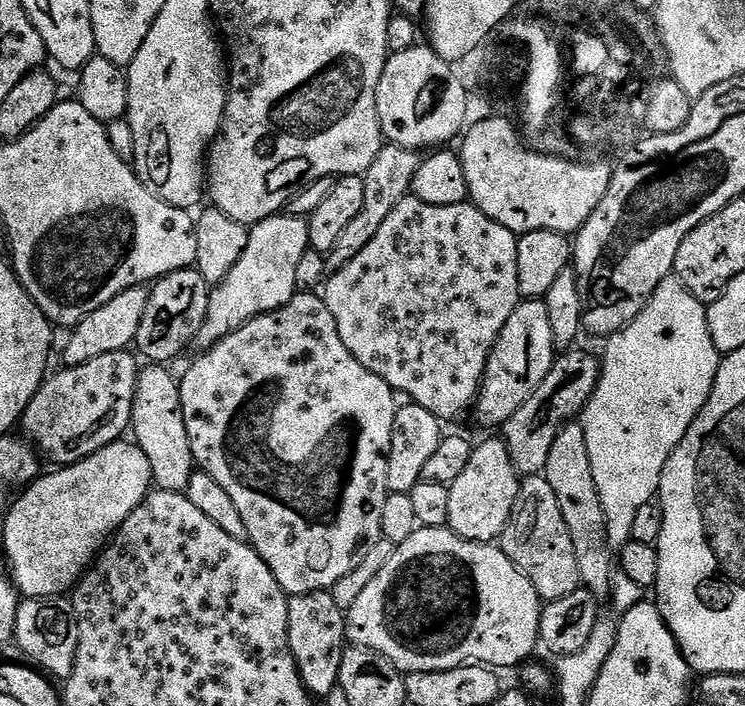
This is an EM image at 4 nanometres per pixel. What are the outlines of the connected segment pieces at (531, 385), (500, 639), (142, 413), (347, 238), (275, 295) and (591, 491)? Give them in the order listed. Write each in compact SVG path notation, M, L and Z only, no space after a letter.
M524 298L510 314L510 322L502 326L498 342L492 347L488 365L484 371L484 381L476 396L474 413L476 420L484 428L499 429L538 390L542 378L550 374L552 361L556 359L558 349L554 342L554 333L550 330L550 317L543 299Z
M419 527L414 534L410 534L410 538L406 538L406 542L393 547L386 566L382 566L382 570L378 570L374 582L370 582L370 586L366 586L366 590L362 590L362 594L358 594L358 602L354 602L354 606L347 609L346 615L348 617L348 638L355 647L369 648L378 654L382 654L393 666L407 674L409 672L450 670L451 668L460 668L464 664L473 662L491 666L497 670L512 668L515 664L517 666L523 665L531 657L528 655L535 648L538 648L541 611L542 601L540 595L534 590L530 578L526 578L526 574L522 574L522 570L518 570L514 566L514 562L510 562L510 558L506 558L504 551L495 543L468 541L466 538L460 537L458 533L452 531L449 527Z
M154 363L141 367L130 432L136 435L134 443L150 461L153 485L162 492L184 492L194 471L194 461L182 414L180 386L177 377L168 371L167 367Z
M385 143L384 147L378 150L378 158L374 158L374 162L370 162L367 172L363 173L366 194L362 201L362 210L350 221L350 226L346 226L346 230L339 236L338 242L334 242L334 250L326 253L329 273L342 270L342 266L346 266L346 262L358 258L358 254L362 254L362 250L366 250L370 238L374 238L374 234L378 234L382 222L386 222L386 218L390 218L390 210L394 210L394 206L398 206L398 202L402 202L405 196L411 193L414 174L418 170L421 159L419 151L403 148L397 144Z
M277 214L251 225L242 258L238 258L234 270L209 291L206 322L202 322L202 330L198 330L195 347L200 350L213 348L219 340L226 338L226 334L238 330L255 316L289 304L298 291L294 282L298 275L298 261L307 251L308 221L305 217Z
M569 422L560 429L558 438L554 438L554 446L550 446L550 458L546 458L542 474L546 482L550 482L554 494L558 494L558 506L562 510L562 518L566 518L570 542L574 542L581 585L589 588L597 600L607 601L612 593L614 549L608 541L602 498L598 498L598 490L594 486L594 470L590 470L590 450L586 450L583 423Z

